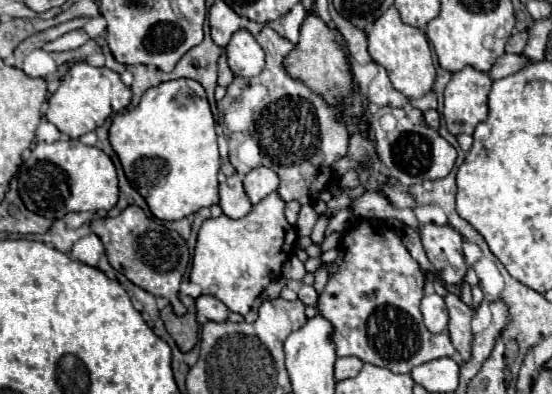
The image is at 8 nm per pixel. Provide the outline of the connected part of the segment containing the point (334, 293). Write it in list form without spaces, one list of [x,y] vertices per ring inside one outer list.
[[[361,220],[353,228],[347,228],[339,242],[339,258],[329,266],[329,282],[317,304],[317,310],[335,326],[333,342],[337,346],[337,356],[355,356],[395,374],[409,374],[415,366],[435,358],[451,358],[457,350],[451,344],[449,334],[431,334],[423,324],[419,302],[425,294],[425,284],[425,276],[415,258],[411,258],[409,250],[403,246],[401,234],[387,222]]]

